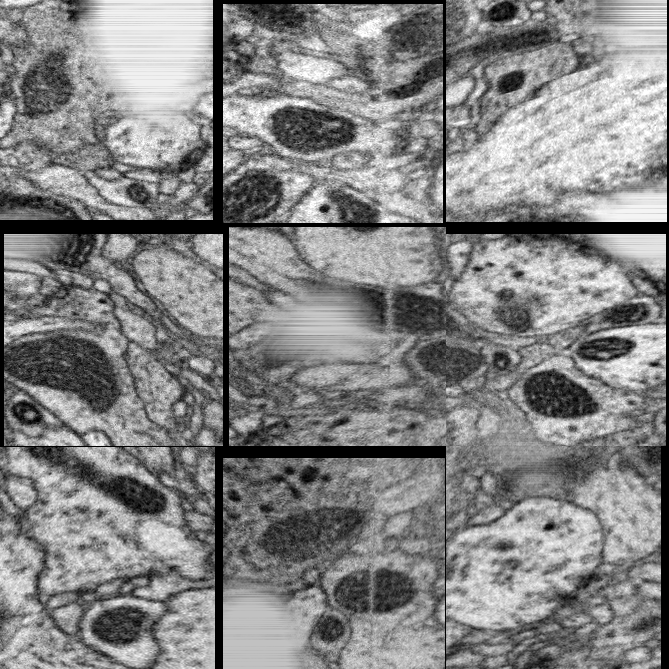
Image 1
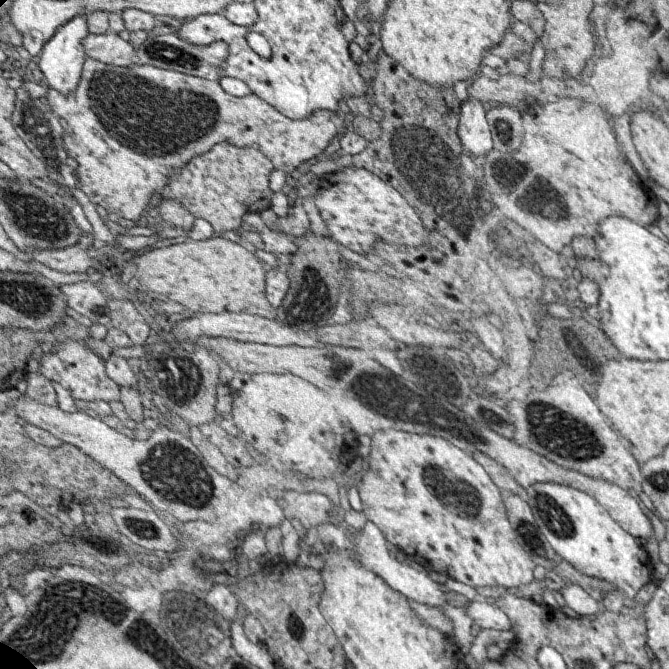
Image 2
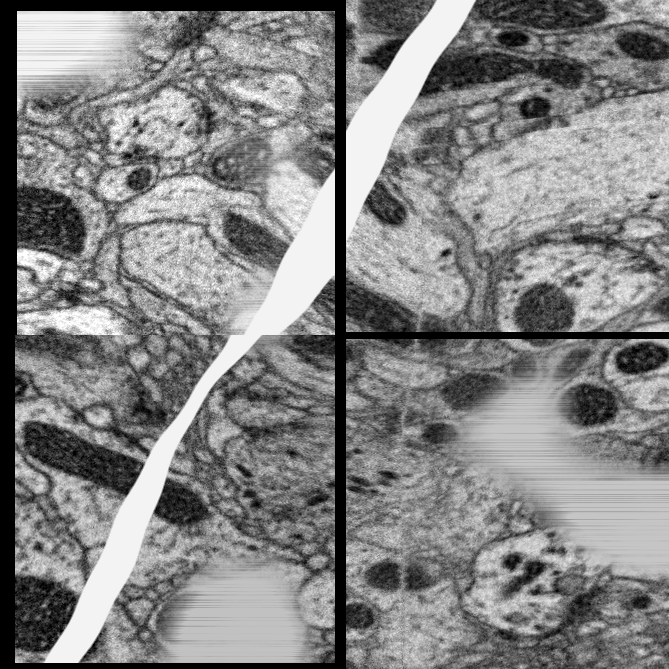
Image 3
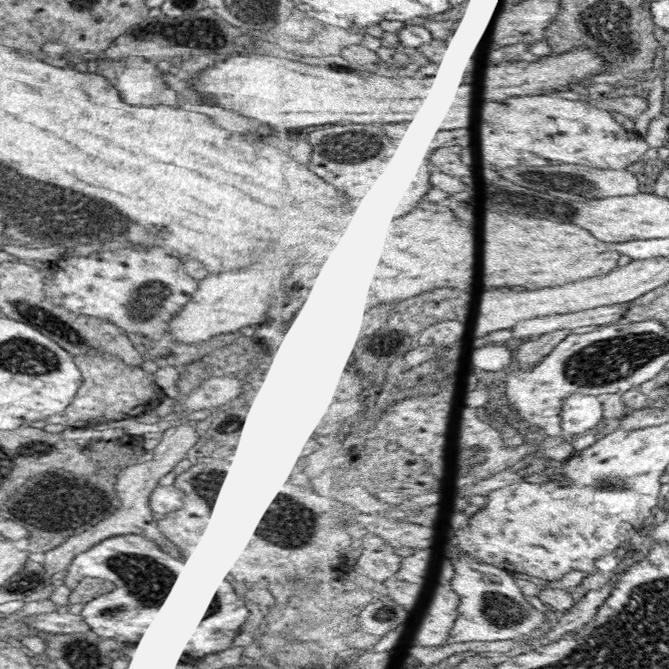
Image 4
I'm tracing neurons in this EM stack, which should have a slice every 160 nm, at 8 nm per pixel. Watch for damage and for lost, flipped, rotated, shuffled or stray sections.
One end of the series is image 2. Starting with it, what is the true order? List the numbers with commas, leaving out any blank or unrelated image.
2, 1, 3, 4

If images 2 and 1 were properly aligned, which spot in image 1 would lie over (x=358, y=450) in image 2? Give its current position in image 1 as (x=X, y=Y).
(x=445, y=267)

